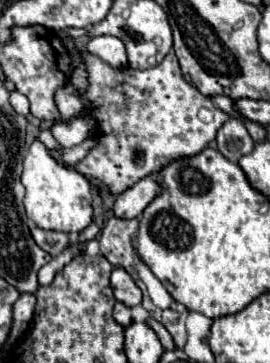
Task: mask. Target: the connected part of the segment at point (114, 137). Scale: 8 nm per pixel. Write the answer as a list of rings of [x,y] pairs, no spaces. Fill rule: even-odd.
[[[169,52],[165,60],[153,68],[147,70],[133,70],[133,68],[113,68],[105,60],[101,60],[95,54],[85,56],[85,68],[87,68],[87,80],[89,86],[87,90],[81,92],[81,104],[85,112],[95,118],[97,122],[97,138],[95,146],[87,152],[87,156],[77,162],[73,168],[79,170],[83,176],[93,176],[99,180],[109,194],[121,194],[127,188],[131,188],[137,180],[141,180],[147,174],[157,174],[165,166],[169,166],[173,160],[185,158],[185,156],[195,156],[201,150],[207,148],[209,142],[215,140],[217,130],[225,120],[229,120],[229,114],[223,110],[217,110],[211,100],[203,98],[203,94],[189,84],[179,68],[175,52]],[[203,110],[209,110],[209,116],[201,116]]]

